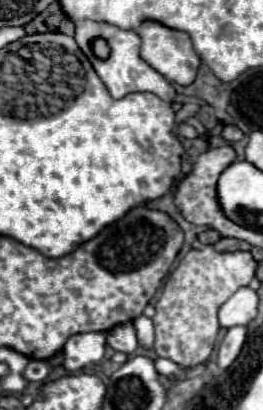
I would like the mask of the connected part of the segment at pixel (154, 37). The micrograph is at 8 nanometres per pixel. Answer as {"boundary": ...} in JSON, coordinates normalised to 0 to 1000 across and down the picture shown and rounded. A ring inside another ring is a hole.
{"boundary":[[[548,49],[525,68],[525,83],[540,93],[540,117],[532,117],[532,132],[540,141],[586,161],[586,171],[601,171],[631,195],[646,200],[677,200],[677,205],[730,205],[745,180],[753,180],[753,161],[760,161],[760,141],[753,132],[738,127],[730,117],[730,98],[707,78],[692,73],[662,73],[662,68],[639,68],[593,49]]]}

